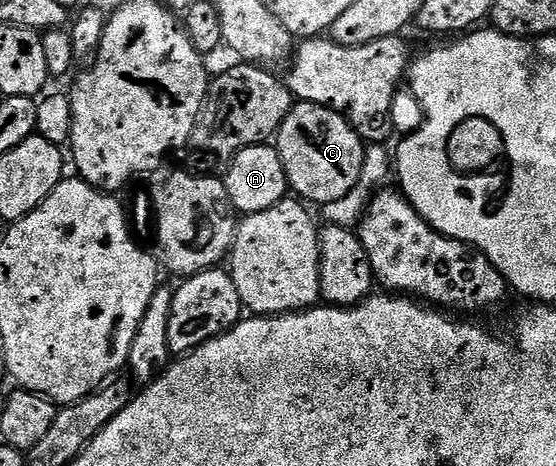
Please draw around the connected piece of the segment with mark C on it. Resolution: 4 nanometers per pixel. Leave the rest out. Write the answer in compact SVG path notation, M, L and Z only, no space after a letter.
M294 103L277 131L275 147L283 162L290 189L310 205L324 206L342 200L361 177L366 145L349 121L330 108Z

